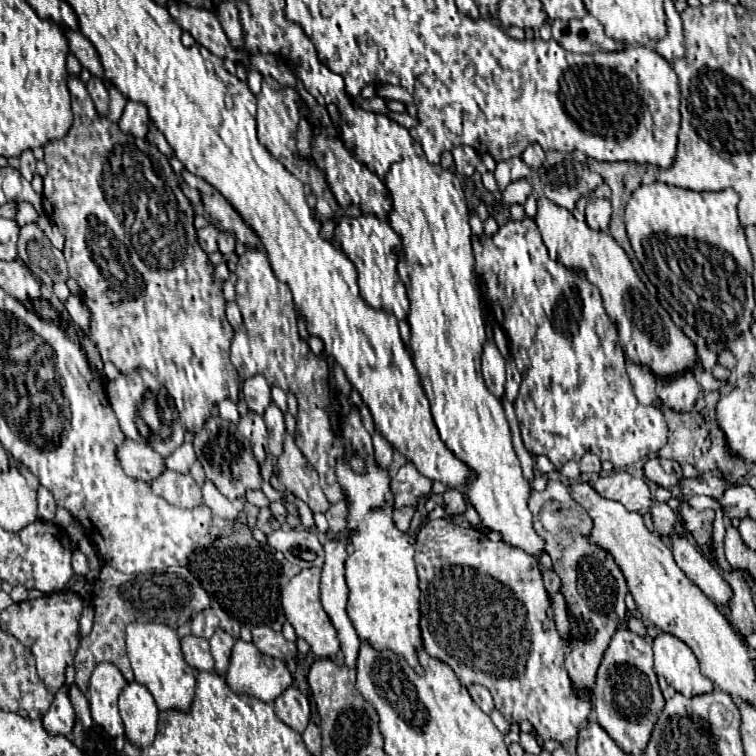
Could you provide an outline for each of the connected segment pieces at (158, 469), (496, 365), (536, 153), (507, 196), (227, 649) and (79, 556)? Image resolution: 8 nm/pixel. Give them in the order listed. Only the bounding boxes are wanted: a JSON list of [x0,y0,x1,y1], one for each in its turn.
[[116,439,166,481],[482,343,504,399],[522,143,544,169],[502,179,532,207],[210,629,234,675],[72,549,88,575]]

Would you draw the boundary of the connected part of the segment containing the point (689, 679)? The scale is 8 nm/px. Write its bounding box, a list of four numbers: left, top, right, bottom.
[654,633,714,697]

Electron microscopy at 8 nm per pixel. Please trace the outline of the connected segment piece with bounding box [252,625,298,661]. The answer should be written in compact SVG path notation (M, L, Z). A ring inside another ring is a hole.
M252 627L252 643L264 653L264 655L270 655L270 657L276 657L276 659L288 659L288 657L294 657L296 655L296 645L286 641L282 637L282 633L276 633L272 631L270 627Z

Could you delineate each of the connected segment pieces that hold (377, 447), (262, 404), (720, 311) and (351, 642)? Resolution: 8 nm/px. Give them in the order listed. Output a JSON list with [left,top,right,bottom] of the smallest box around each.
[[372,431,392,469],[242,375,272,415],[624,181,754,341],[320,533,360,667]]

